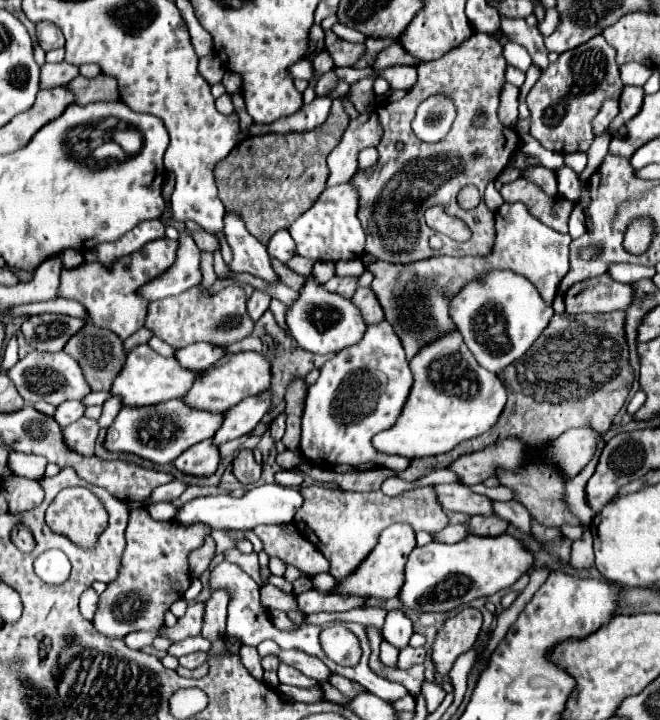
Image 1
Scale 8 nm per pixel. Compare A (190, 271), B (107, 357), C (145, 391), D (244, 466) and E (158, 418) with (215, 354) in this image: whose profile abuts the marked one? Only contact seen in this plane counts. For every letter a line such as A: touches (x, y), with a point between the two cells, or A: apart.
A: apart
B: apart
C: touches (183, 365)
D: apart
E: apart

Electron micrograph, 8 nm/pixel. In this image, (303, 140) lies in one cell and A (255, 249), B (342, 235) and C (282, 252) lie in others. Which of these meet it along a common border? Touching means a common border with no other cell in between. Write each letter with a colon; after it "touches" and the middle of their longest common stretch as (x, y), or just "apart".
A: touches (246, 227)
B: touches (307, 208)
C: touches (273, 235)

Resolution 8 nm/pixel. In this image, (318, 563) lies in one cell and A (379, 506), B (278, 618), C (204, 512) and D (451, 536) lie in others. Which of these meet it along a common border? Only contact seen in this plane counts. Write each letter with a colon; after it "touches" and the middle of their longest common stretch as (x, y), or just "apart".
A: touches (313, 545)
B: apart
C: touches (273, 524)
D: apart

